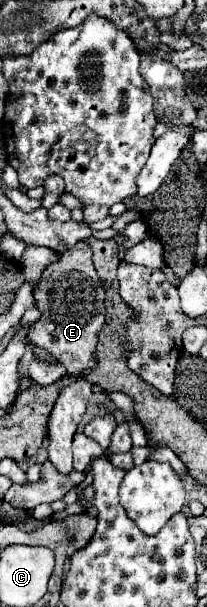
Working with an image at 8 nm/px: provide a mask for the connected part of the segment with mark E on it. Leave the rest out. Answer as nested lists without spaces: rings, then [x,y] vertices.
[[[78,242],[72,250],[60,256],[60,262],[50,264],[44,270],[42,280],[34,288],[34,298],[42,310],[42,318],[34,324],[30,342],[46,348],[72,376],[94,368],[96,336],[104,326],[104,294],[104,286],[92,268],[92,250],[84,242]]]

